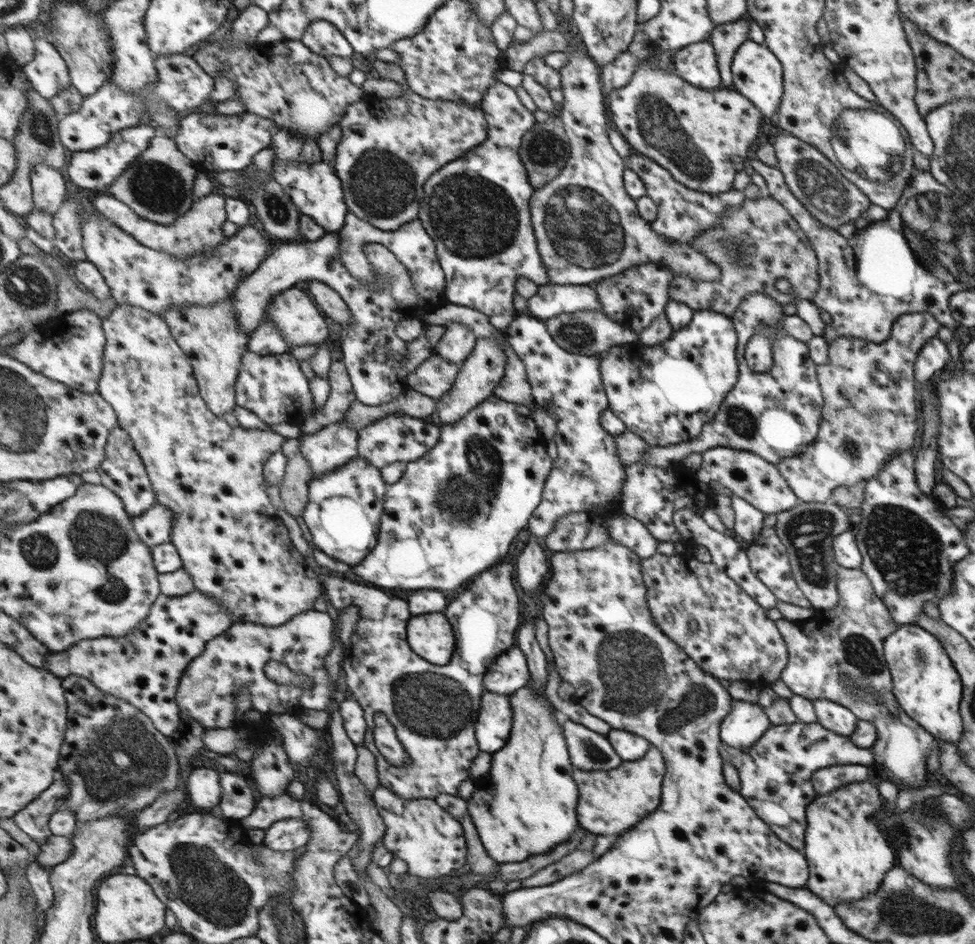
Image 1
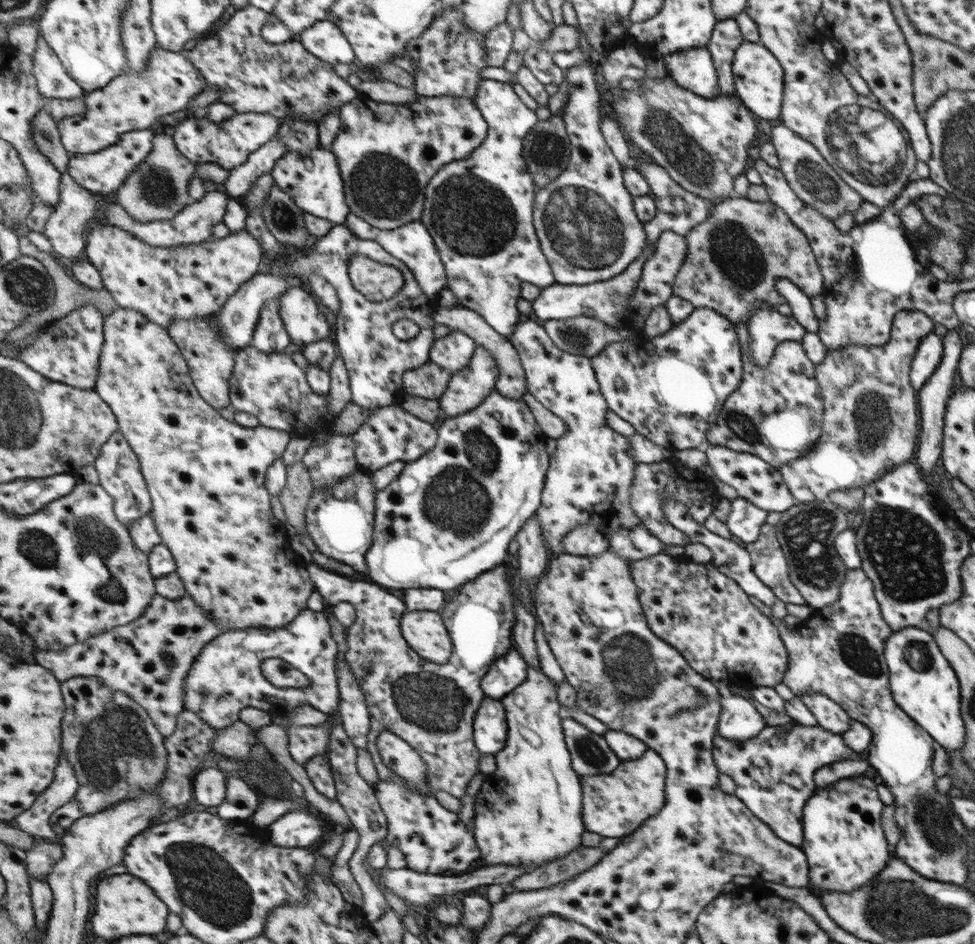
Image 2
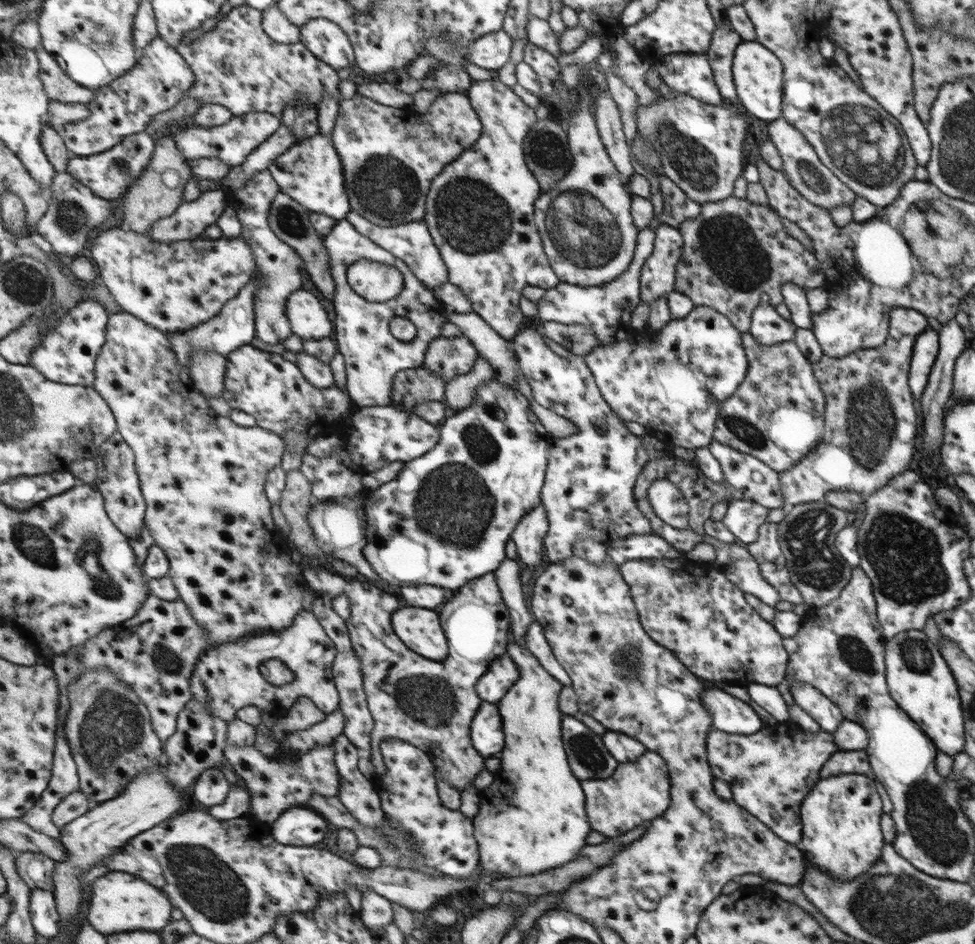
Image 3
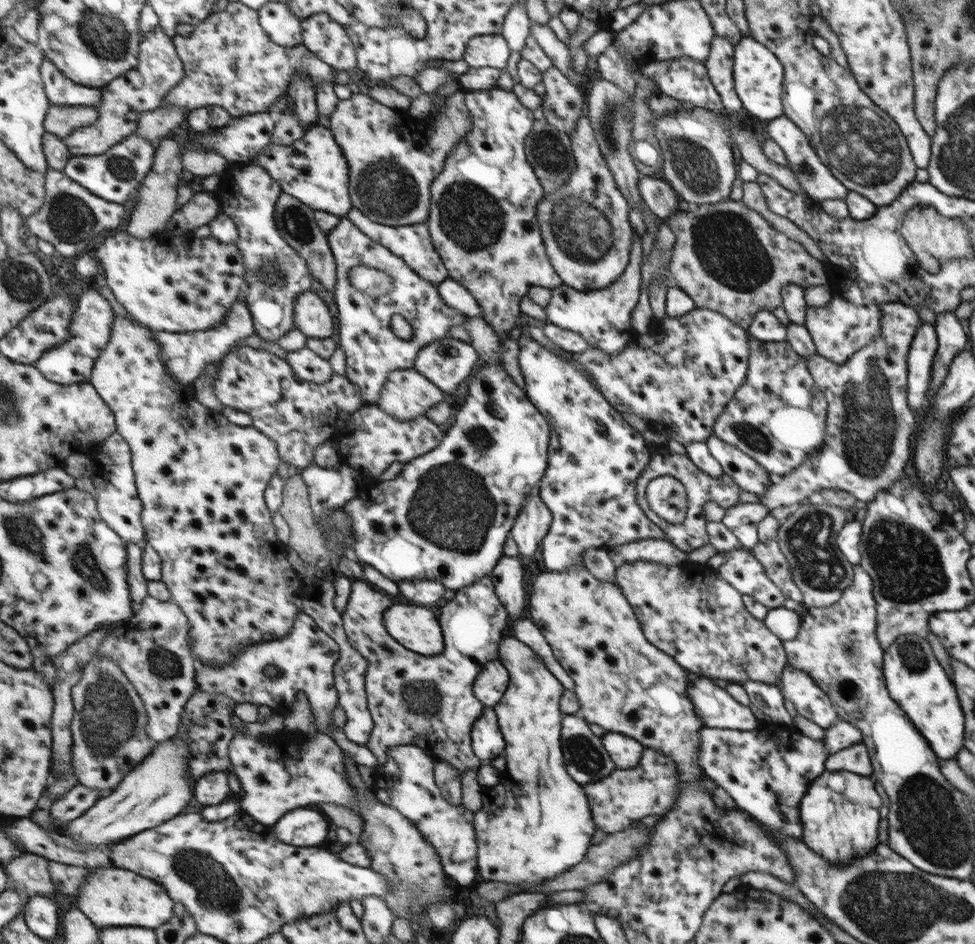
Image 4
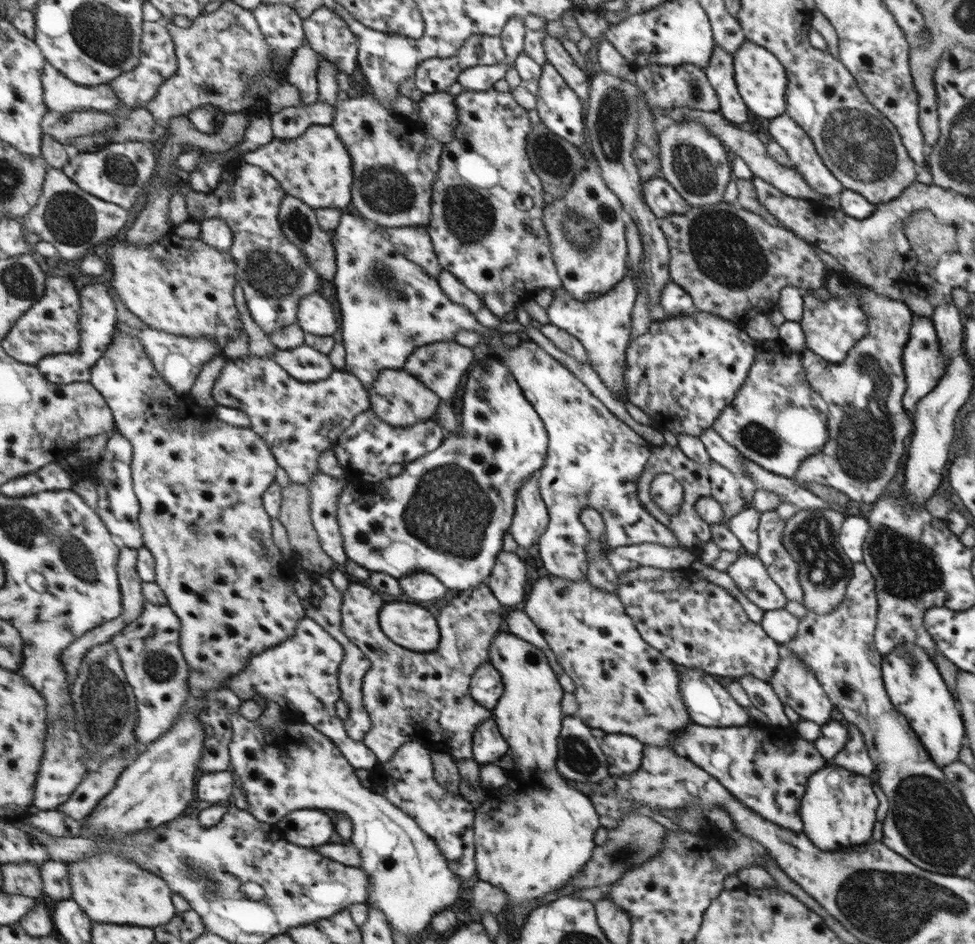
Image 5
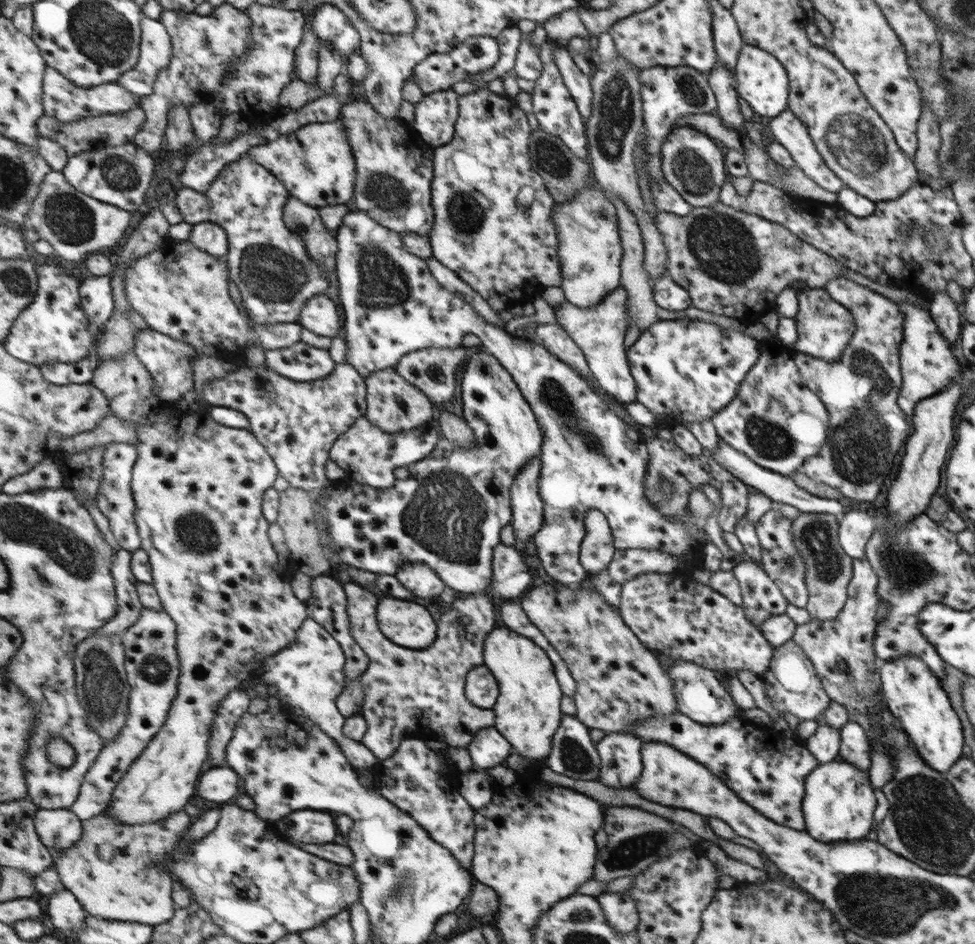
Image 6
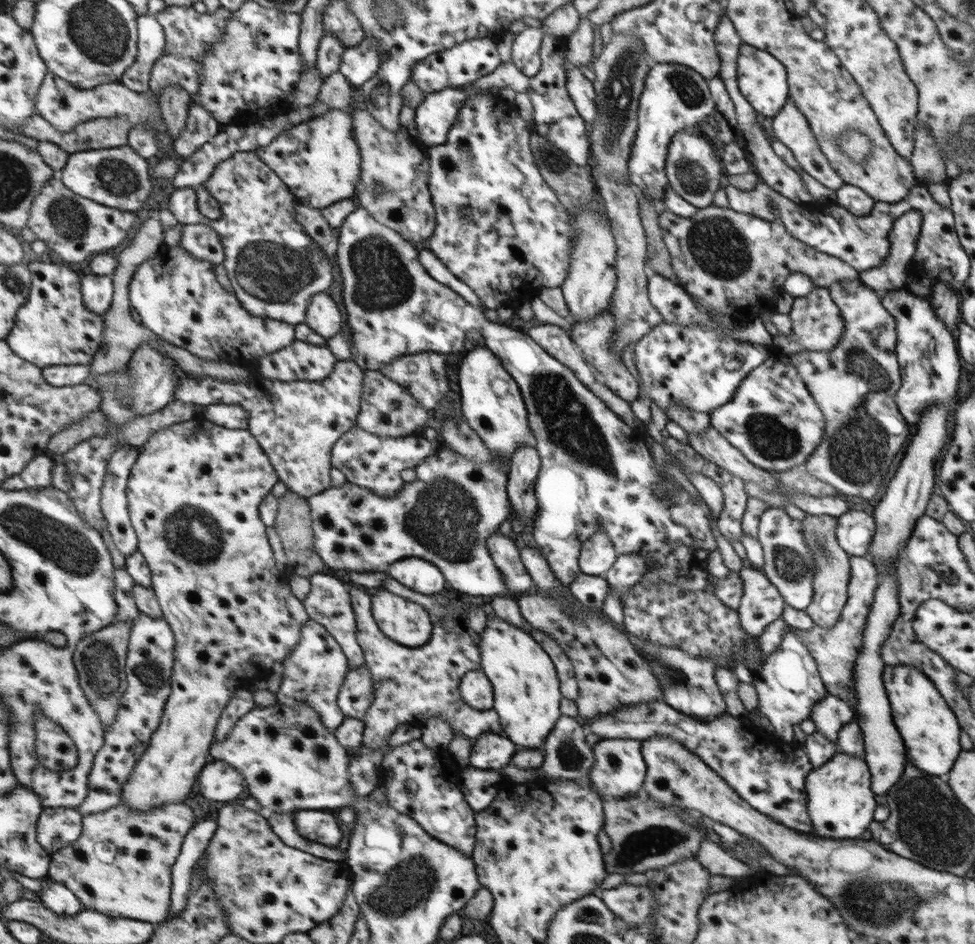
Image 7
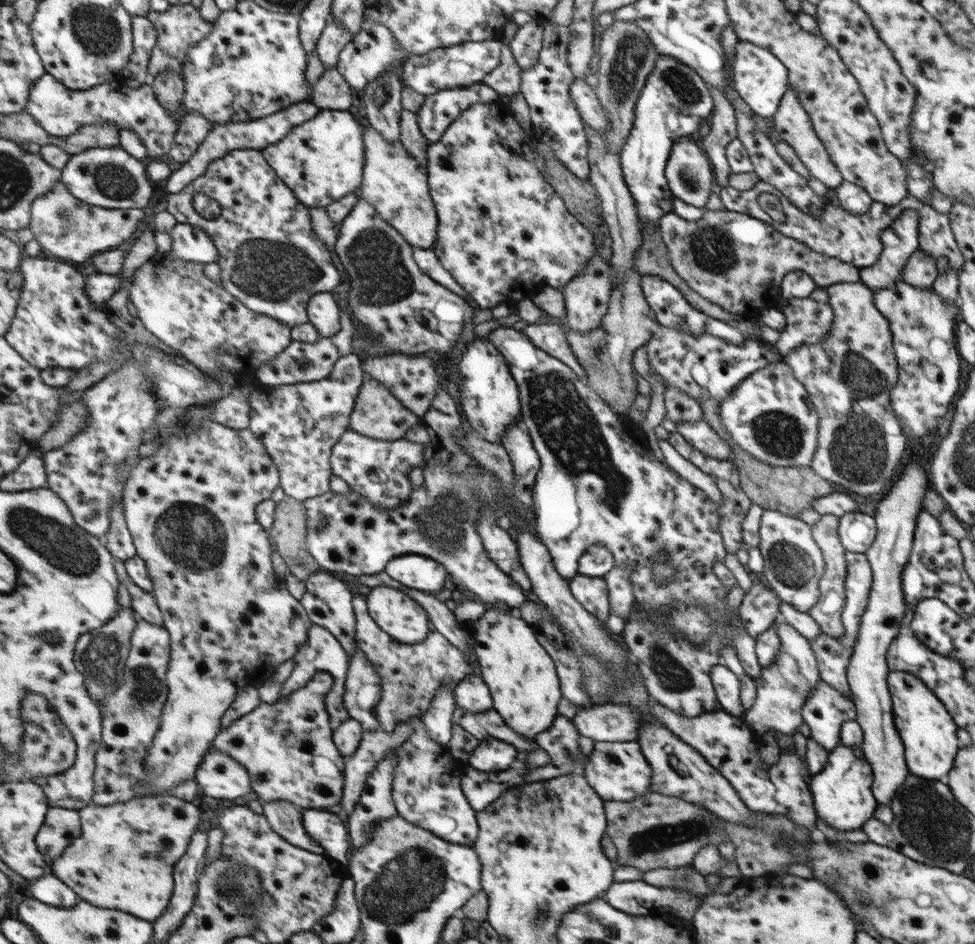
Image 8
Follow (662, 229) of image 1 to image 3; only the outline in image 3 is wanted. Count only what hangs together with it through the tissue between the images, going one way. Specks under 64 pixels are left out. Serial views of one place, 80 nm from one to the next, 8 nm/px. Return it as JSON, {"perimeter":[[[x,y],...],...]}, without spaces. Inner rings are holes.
{"perimeter":[[[659,174],[659,192],[663,200],[663,210],[657,214],[659,225],[679,229],[681,223],[699,215],[699,204],[693,202],[674,182],[664,174]],[[643,228],[635,238],[635,249],[627,269],[617,279],[601,286],[587,286],[560,283],[553,289],[545,289],[545,293],[537,301],[536,316],[542,322],[557,321],[561,324],[577,323],[593,331],[599,346],[611,346],[627,340],[627,330],[631,330],[630,316],[638,305],[640,291],[640,271],[643,261],[651,255],[653,247],[653,228]]]}

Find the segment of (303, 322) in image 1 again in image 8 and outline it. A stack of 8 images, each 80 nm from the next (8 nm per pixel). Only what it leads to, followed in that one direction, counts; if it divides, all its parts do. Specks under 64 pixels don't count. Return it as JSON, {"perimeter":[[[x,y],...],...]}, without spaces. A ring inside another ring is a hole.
{"perimeter":[[[330,292],[316,294],[309,303],[308,315],[321,337],[335,337],[342,327],[341,308]]]}

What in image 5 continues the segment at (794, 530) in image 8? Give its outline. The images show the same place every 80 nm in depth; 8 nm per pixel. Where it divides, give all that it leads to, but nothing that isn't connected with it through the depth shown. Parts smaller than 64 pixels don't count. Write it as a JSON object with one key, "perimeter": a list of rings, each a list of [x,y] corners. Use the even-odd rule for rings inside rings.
{"perimeter":[[[775,510],[760,513],[755,556],[763,563],[769,578],[777,584],[786,600],[801,602],[802,590],[797,582],[797,565],[781,544],[784,522]]]}

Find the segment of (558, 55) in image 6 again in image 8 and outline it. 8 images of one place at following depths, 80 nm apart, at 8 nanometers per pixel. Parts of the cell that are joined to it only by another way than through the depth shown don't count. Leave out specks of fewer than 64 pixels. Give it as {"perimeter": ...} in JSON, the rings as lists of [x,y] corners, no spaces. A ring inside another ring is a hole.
{"perimeter":[[[573,78],[568,91],[575,101],[576,109],[579,111],[583,123],[599,133],[608,131],[608,117],[601,108],[595,90],[584,79]]]}

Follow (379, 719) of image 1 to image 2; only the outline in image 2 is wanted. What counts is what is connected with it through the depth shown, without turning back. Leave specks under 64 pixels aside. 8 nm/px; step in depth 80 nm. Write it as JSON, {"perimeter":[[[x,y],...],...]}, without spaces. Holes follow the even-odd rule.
{"perimeter":[[[379,731],[375,739],[379,760],[400,778],[400,782],[378,780],[373,786],[386,819],[384,843],[401,851],[409,870],[443,876],[467,872],[467,868],[479,858],[480,851],[475,848],[472,828],[465,827],[457,814],[435,802],[433,793],[424,782],[426,765],[409,743],[389,731]]]}

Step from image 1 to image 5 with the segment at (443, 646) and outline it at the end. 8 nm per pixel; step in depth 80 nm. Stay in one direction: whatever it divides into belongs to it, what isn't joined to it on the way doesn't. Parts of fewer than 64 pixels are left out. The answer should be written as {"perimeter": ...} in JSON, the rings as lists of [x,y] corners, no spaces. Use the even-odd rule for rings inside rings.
{"perimeter":[[[389,602],[385,610],[379,612],[380,629],[392,639],[409,650],[431,652],[440,640],[435,626],[435,618],[415,604]]]}

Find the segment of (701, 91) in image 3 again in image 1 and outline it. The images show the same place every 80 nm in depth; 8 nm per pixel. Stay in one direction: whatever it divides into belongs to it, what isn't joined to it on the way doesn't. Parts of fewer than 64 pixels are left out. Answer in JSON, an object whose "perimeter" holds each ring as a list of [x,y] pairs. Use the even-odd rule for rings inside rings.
{"perimeter":[[[707,39],[684,46],[672,53],[672,70],[685,82],[703,90],[715,90],[719,82],[716,53]]]}

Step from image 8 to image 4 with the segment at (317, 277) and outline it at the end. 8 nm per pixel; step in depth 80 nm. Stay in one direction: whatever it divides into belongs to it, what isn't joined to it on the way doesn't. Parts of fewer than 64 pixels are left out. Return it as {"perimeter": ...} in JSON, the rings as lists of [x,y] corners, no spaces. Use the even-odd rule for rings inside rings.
{"perimeter":[[[249,162],[233,163],[233,168],[229,170],[229,174],[224,174],[223,180],[230,184],[231,195],[228,198],[221,198],[219,206],[221,206],[221,214],[227,214],[239,228],[239,252],[244,255],[245,270],[245,289],[247,291],[247,301],[250,306],[254,318],[254,325],[257,335],[265,341],[278,343],[291,329],[294,328],[294,316],[296,308],[296,298],[311,290],[313,284],[313,274],[309,271],[308,262],[300,255],[295,247],[288,244],[288,240],[281,235],[280,228],[277,227],[277,202],[284,190],[259,164],[251,164]]]}

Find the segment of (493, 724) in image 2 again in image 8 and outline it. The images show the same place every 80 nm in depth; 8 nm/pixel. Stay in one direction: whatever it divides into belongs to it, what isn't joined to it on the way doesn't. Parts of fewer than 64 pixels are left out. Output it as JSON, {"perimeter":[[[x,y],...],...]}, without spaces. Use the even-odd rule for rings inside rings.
{"perimeter":[[[485,738],[473,748],[469,756],[469,764],[479,772],[493,774],[515,764],[518,760],[516,748],[501,739]]]}

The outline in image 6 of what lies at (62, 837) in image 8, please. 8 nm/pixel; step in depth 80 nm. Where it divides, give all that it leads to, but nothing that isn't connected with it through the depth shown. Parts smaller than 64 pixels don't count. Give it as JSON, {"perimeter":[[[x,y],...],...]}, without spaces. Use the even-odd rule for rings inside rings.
{"perimeter":[[[39,809],[36,830],[51,852],[71,848],[84,834],[84,821],[69,809]]]}

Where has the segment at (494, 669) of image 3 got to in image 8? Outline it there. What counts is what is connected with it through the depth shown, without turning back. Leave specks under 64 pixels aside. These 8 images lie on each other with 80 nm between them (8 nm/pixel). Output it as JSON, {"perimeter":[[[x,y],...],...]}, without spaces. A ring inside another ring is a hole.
{"perimeter":[[[468,674],[452,691],[454,704],[469,714],[479,714],[492,709],[492,696],[479,675]]]}

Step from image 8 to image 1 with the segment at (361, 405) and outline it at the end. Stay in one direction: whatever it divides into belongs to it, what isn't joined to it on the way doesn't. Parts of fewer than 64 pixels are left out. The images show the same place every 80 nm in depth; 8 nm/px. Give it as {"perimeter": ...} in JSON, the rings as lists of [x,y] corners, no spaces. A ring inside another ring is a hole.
{"perimeter":[[[432,355],[406,376],[404,388],[414,390],[435,401],[452,388],[458,372],[459,365]]]}

